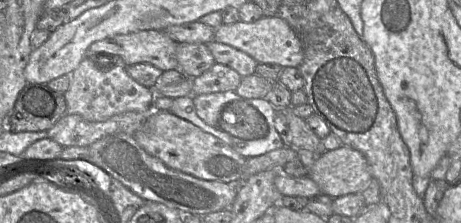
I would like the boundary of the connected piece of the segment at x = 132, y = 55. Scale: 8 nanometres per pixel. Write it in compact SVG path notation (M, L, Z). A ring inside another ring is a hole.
M143 30L95 41L86 56L106 59L101 56L118 55L126 66L149 63L161 71L179 70L177 46L178 43L162 30Z

